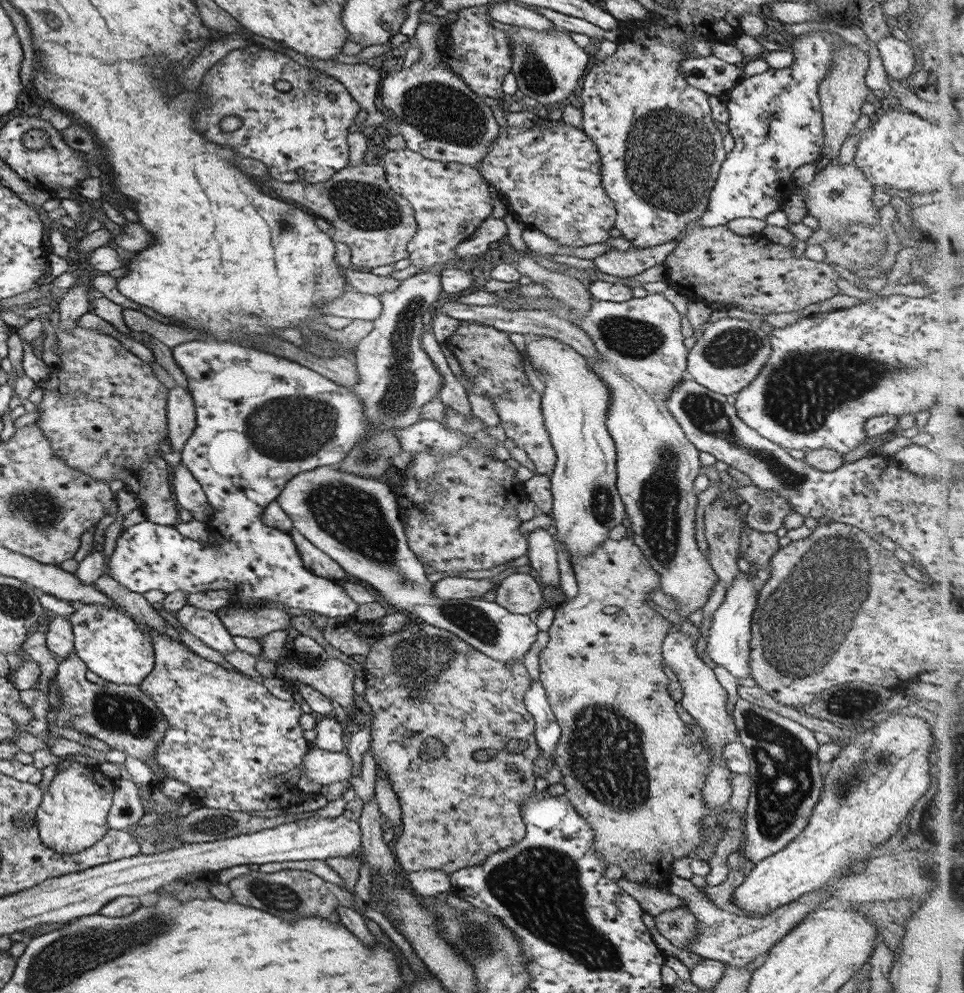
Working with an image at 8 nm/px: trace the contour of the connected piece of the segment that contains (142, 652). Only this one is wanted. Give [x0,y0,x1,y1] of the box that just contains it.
[67,604,154,686]

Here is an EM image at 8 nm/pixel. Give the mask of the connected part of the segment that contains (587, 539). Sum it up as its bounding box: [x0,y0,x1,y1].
[524,335,624,565]

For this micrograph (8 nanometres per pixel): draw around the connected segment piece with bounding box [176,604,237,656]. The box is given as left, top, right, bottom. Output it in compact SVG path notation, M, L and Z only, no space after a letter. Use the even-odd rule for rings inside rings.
M185 605L176 612L176 619L180 626L189 634L219 654L230 654L237 650L232 642L232 637L222 626L219 618L211 611L197 609Z

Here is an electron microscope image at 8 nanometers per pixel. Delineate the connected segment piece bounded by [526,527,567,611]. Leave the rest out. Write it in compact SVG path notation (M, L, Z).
M538 527L527 533L527 550L528 554L528 564L531 568L535 569L540 581L543 585L551 585L556 592L556 597L552 600L552 604L549 607L554 611L555 609L560 609L560 606L567 600L563 593L563 590L559 587L559 573L557 572L557 559L555 558L556 550L554 541L551 539L551 535L545 531L545 529Z

